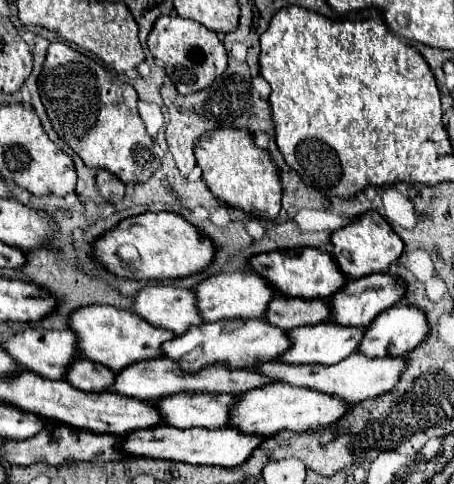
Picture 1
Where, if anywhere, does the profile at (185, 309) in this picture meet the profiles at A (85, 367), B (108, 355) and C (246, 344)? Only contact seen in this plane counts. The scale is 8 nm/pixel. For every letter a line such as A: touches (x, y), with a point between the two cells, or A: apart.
A: apart
B: touches (152, 323)
C: touches (190, 328)

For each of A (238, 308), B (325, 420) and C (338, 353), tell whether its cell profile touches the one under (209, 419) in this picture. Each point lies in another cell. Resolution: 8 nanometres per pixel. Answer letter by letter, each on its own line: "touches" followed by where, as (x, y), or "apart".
A: apart
B: touches (233, 411)
C: apart

